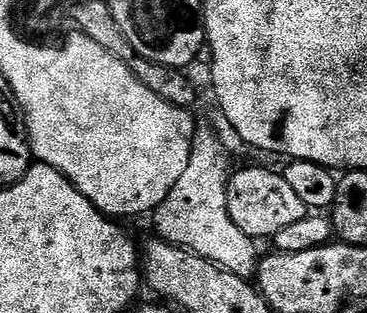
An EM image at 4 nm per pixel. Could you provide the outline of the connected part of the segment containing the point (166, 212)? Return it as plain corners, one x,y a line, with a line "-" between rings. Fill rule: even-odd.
203,121
198,122
189,166
165,197
165,202
155,209
151,220
162,240
188,249
239,278
249,279
256,274
259,254
253,239
233,223
228,213
227,187
232,169
227,151
212,127

